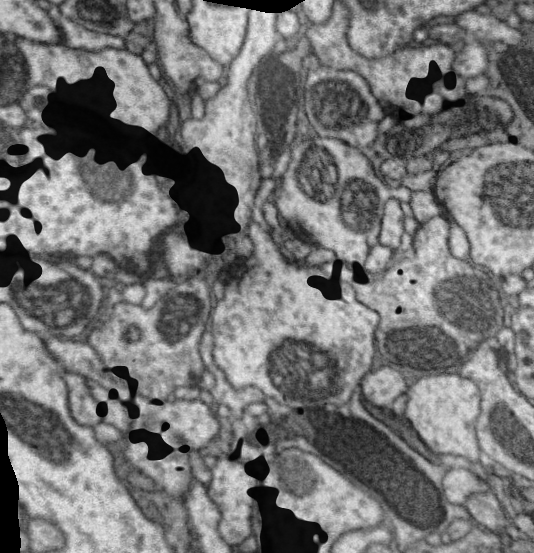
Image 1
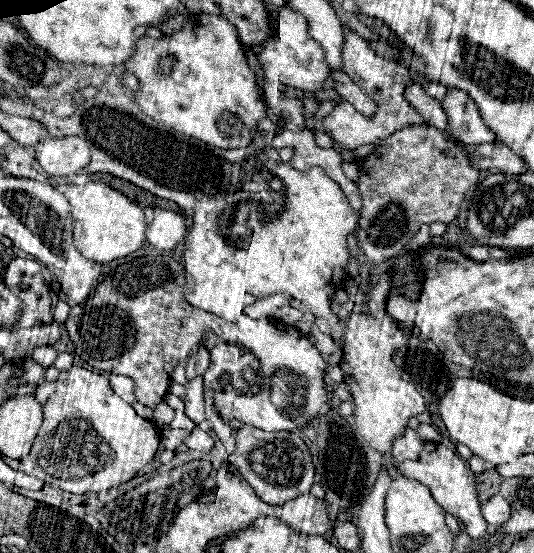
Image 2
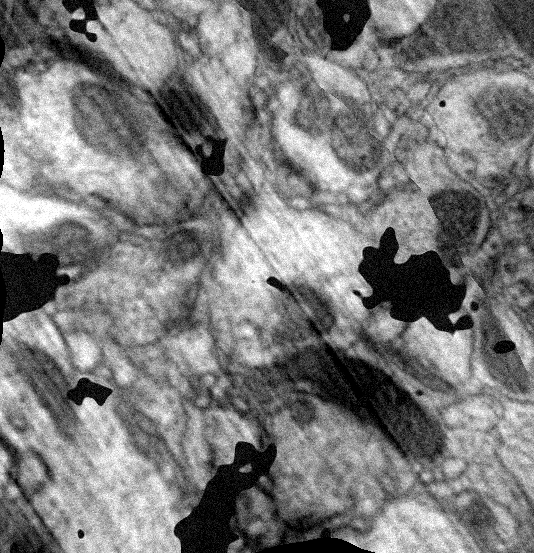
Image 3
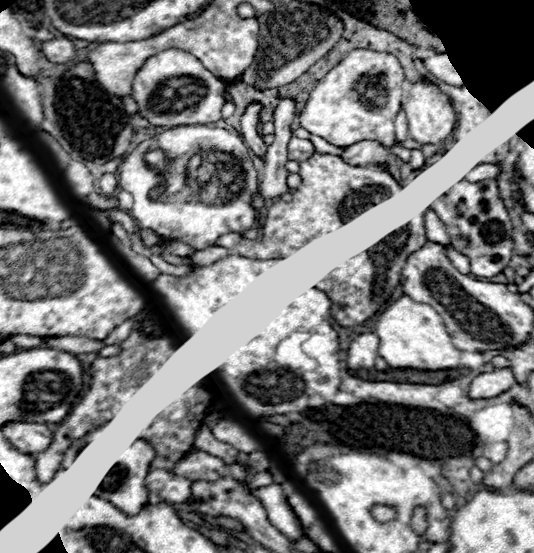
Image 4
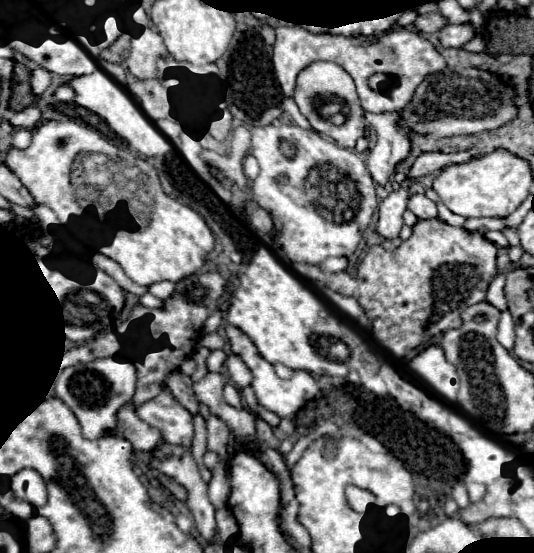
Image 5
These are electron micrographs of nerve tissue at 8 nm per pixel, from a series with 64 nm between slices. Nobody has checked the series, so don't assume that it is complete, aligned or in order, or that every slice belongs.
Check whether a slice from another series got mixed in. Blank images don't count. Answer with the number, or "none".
none

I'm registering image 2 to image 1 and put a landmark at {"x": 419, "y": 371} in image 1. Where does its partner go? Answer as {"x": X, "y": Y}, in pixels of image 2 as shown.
{"x": 140, "y": 251}

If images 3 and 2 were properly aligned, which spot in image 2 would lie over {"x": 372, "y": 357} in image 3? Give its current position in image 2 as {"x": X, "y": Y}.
{"x": 167, "y": 198}

